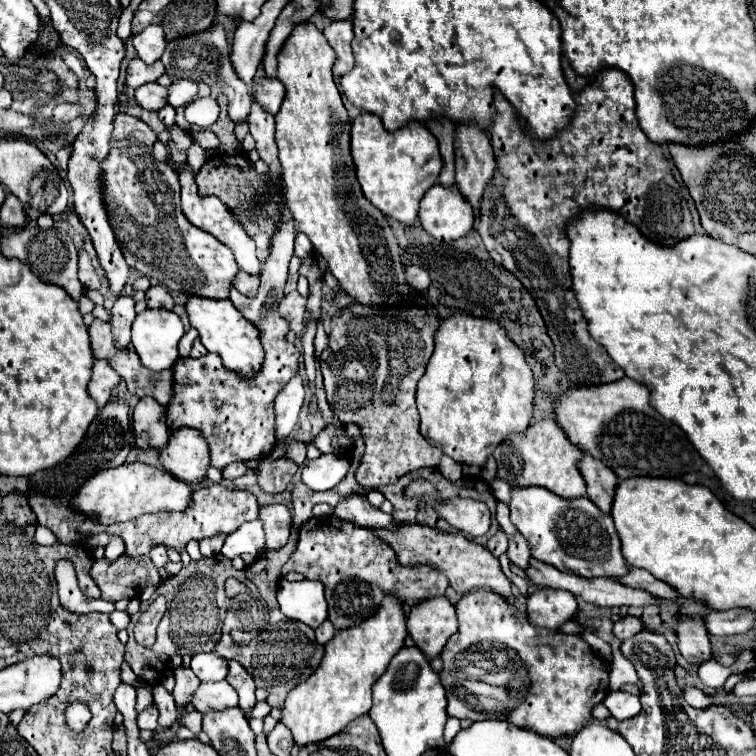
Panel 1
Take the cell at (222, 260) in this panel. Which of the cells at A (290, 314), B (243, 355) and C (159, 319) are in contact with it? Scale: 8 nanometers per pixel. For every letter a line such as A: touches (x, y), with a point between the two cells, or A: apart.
A: apart
B: touches (207, 296)
C: apart

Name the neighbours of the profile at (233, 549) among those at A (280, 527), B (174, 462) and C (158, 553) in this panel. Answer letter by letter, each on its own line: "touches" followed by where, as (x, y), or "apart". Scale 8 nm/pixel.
A: touches (263, 531)
B: apart
C: apart

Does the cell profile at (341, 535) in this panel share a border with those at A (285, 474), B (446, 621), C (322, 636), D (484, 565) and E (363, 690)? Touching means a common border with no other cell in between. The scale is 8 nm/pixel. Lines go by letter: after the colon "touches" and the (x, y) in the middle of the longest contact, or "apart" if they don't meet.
A: apart
B: touches (434, 596)
C: touches (332, 624)
D: touches (410, 565)
E: touches (374, 613)

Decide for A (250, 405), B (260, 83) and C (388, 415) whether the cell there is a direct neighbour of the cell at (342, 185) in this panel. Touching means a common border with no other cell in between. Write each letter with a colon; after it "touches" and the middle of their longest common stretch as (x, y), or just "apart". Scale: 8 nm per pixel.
A: touches (291, 215)
B: touches (284, 93)
C: touches (386, 306)

